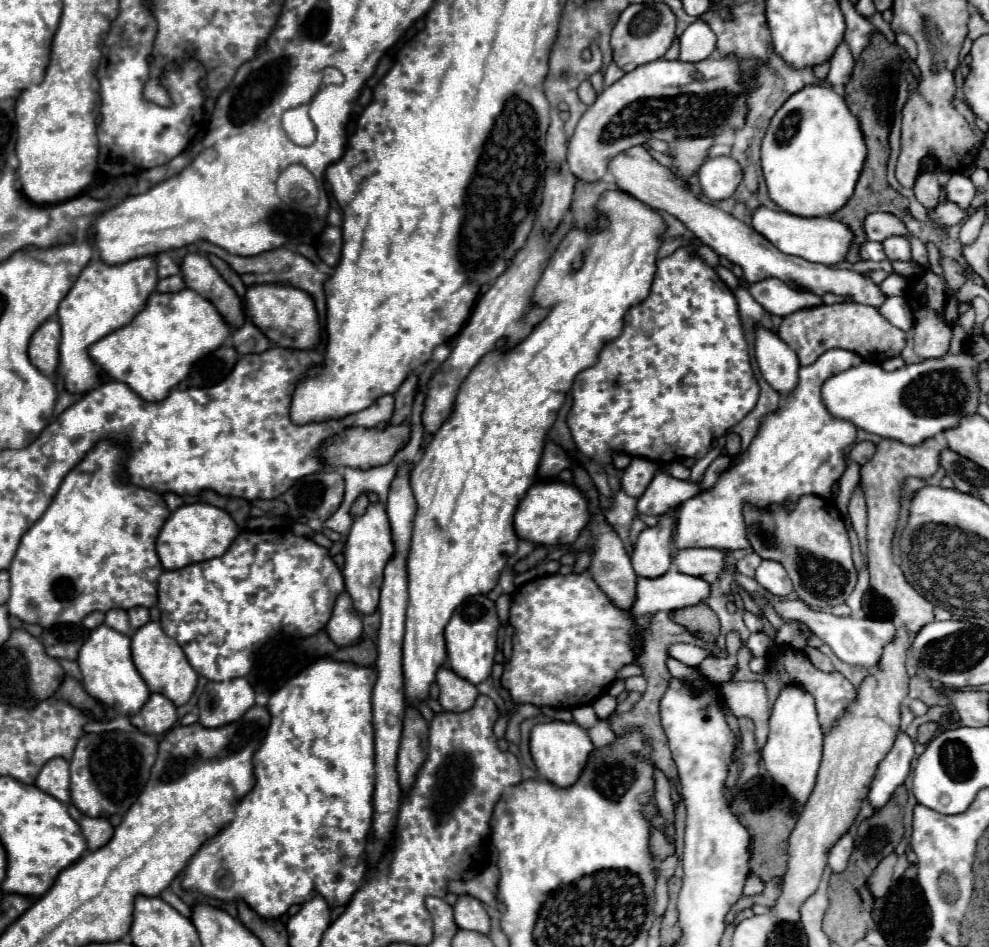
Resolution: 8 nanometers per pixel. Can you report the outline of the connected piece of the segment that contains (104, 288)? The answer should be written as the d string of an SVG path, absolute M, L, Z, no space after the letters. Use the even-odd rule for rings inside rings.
M154 256L134 258L124 264L106 264L96 260L82 270L76 284L58 308L58 318L62 326L58 372L68 392L86 394L100 384L100 376L96 364L92 364L92 358L88 356L88 348L96 340L104 338L108 332L114 332L116 328L130 324L134 316L144 308L148 296L156 290L156 284L158 272Z

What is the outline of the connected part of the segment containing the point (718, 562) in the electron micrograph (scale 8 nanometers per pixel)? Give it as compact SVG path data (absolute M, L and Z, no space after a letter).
M684 548L674 550L674 566L678 572L714 582L724 566L724 554L714 548Z

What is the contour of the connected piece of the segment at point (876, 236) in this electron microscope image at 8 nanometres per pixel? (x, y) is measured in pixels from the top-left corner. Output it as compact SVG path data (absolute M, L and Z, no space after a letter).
M884 212L868 214L864 220L864 232L866 232L866 238L874 240L874 242L882 242L884 238L894 236L894 234L906 236L904 224L896 216L884 214Z

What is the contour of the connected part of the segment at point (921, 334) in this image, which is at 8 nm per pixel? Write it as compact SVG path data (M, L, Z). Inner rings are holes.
M942 260L942 276L934 274L932 270L924 270L916 280L908 280L908 290L906 290L906 300L912 304L914 312L914 352L920 358L940 358L944 352L948 352L950 338L952 338L952 328L944 320L944 304L946 304L946 286L956 290L964 282L964 270L952 262L952 260Z

